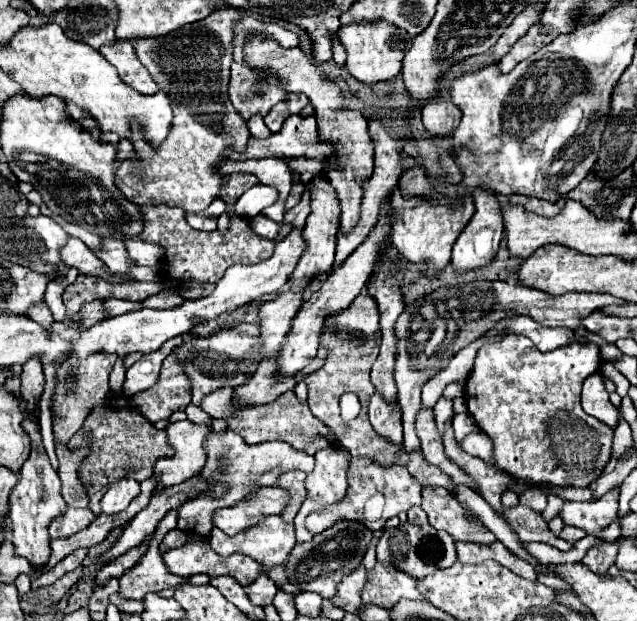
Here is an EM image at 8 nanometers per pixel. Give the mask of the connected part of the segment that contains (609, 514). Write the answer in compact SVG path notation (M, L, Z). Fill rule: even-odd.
M612 488L596 502L566 502L560 518L564 524L578 526L588 534L600 532L618 516L618 494L620 488Z

